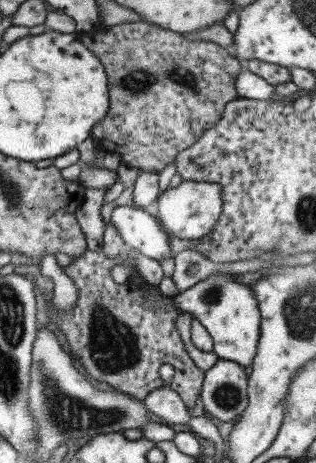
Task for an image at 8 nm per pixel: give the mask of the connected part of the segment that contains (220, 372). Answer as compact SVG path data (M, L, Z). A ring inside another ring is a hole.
M219 359L205 372L200 398L206 413L219 422L237 421L250 402L249 380L239 362Z

